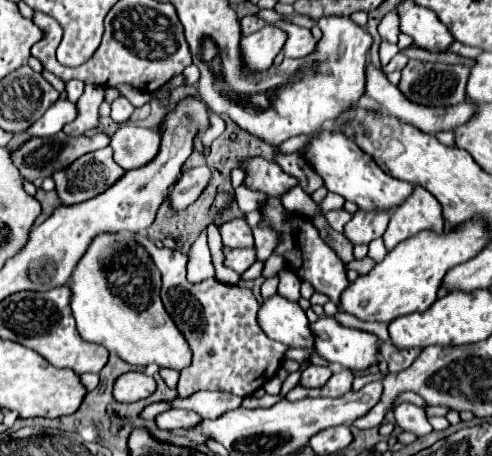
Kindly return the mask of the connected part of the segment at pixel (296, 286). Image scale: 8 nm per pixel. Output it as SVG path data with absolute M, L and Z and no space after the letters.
M282 269L278 273L280 277L280 285L278 285L278 293L290 301L298 301L300 299L300 279L296 277L296 273L292 273L290 269Z

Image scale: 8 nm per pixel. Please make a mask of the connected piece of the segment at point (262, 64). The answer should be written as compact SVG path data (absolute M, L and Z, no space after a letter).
M266 25L264 29L242 37L242 57L248 69L268 69L274 63L274 57L282 51L288 35L276 27Z

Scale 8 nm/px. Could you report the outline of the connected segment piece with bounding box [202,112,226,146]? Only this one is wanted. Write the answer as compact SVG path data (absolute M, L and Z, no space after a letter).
M217 113L210 114L210 127L202 134L202 143L204 146L210 146L211 143L219 137L225 130L226 124Z

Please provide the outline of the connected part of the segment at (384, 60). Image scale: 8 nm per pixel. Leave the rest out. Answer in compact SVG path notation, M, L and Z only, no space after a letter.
M382 41L382 43L380 43L380 63L382 63L382 67L388 65L388 61L390 61L398 51L400 51L398 45L392 45L392 43L388 43L388 41Z

